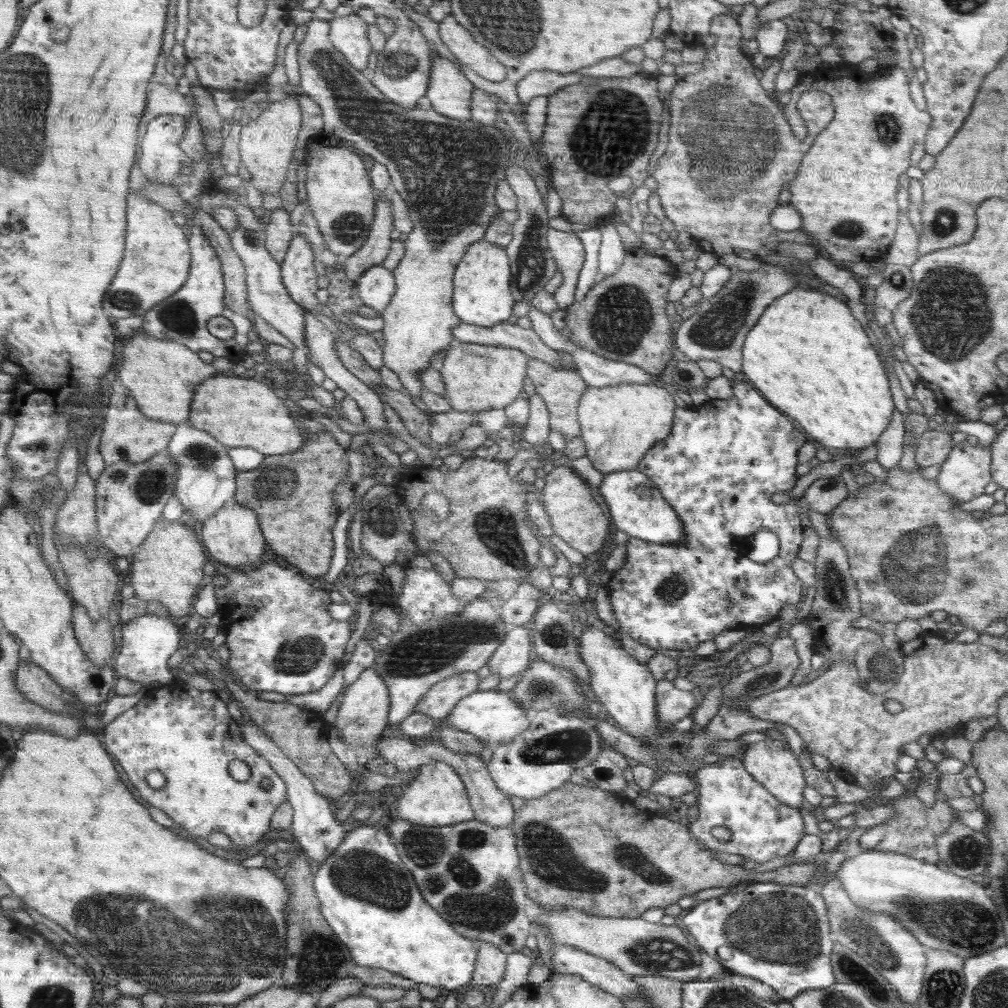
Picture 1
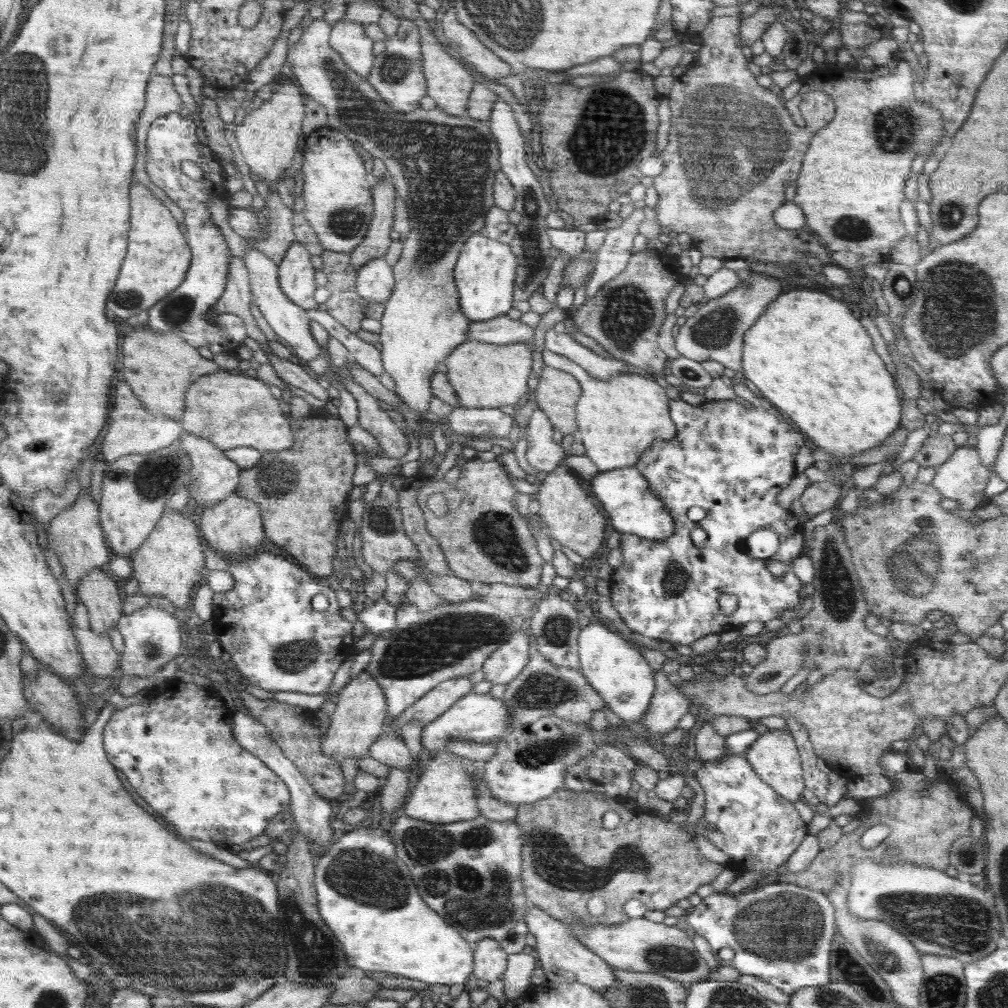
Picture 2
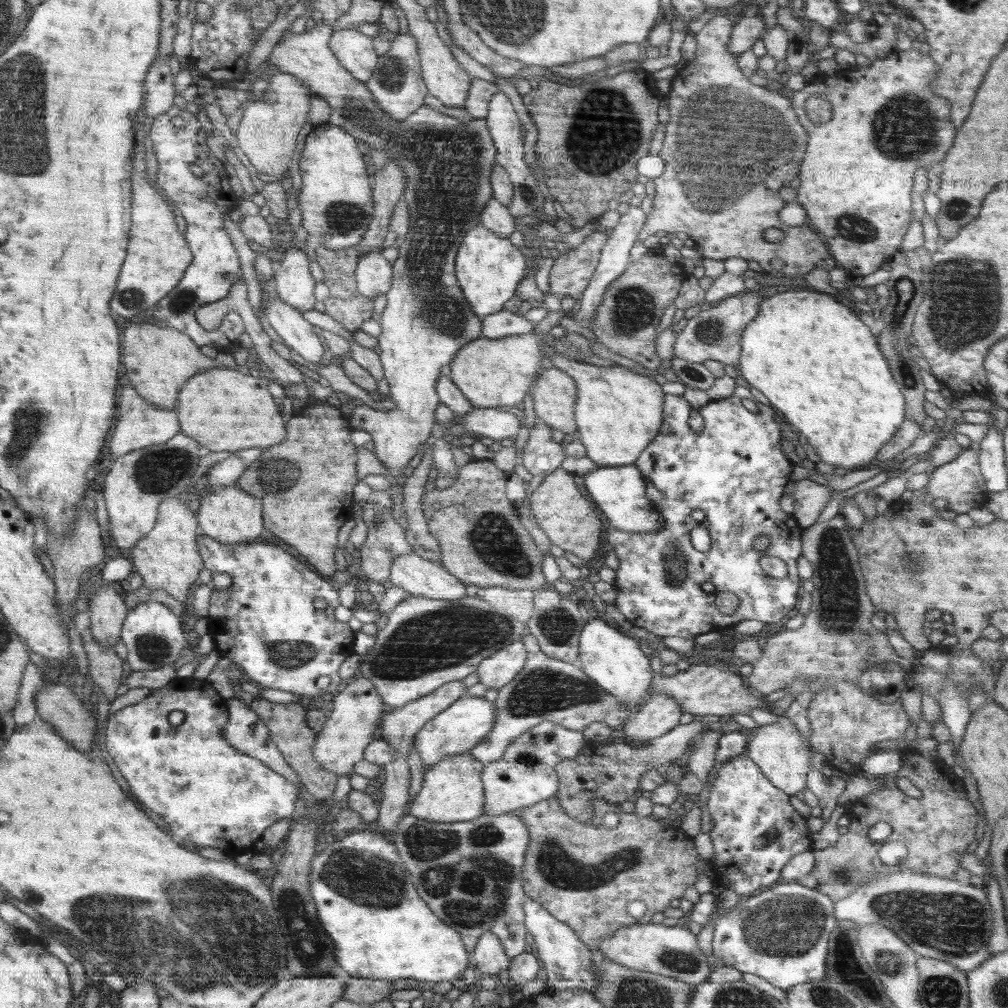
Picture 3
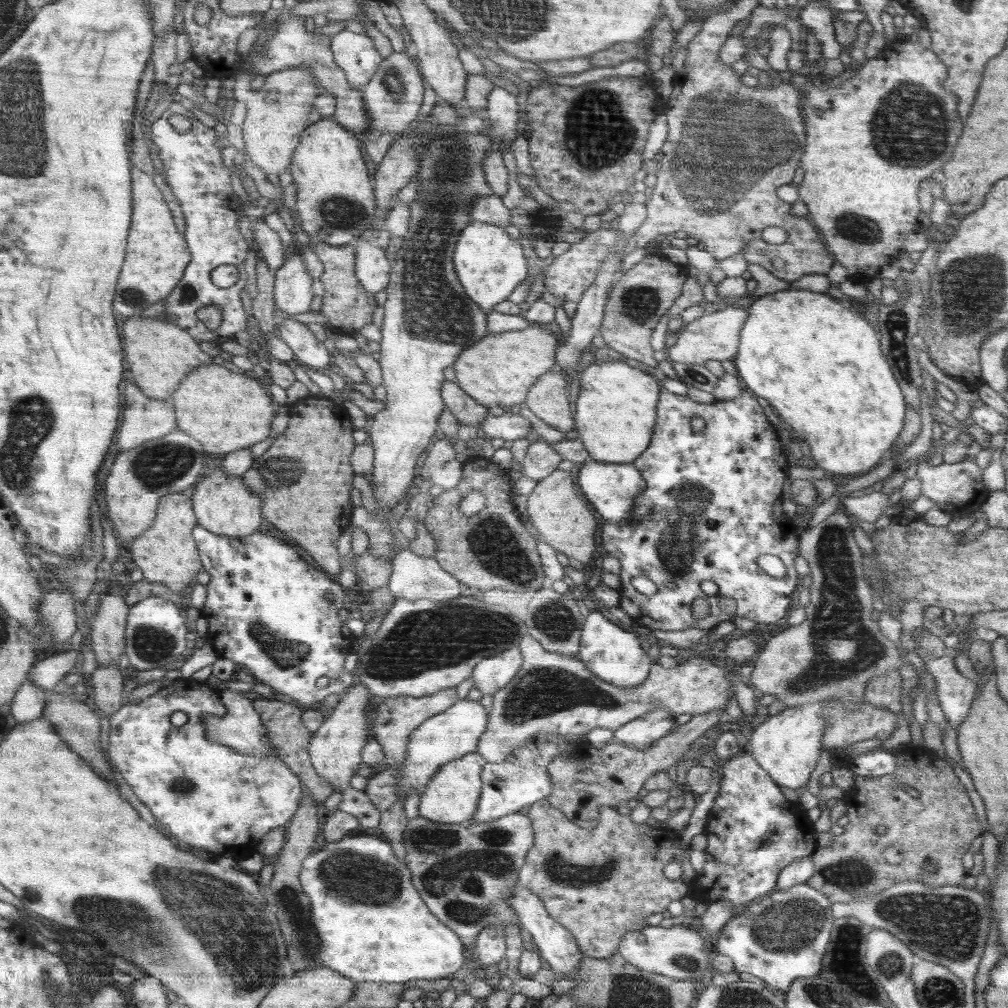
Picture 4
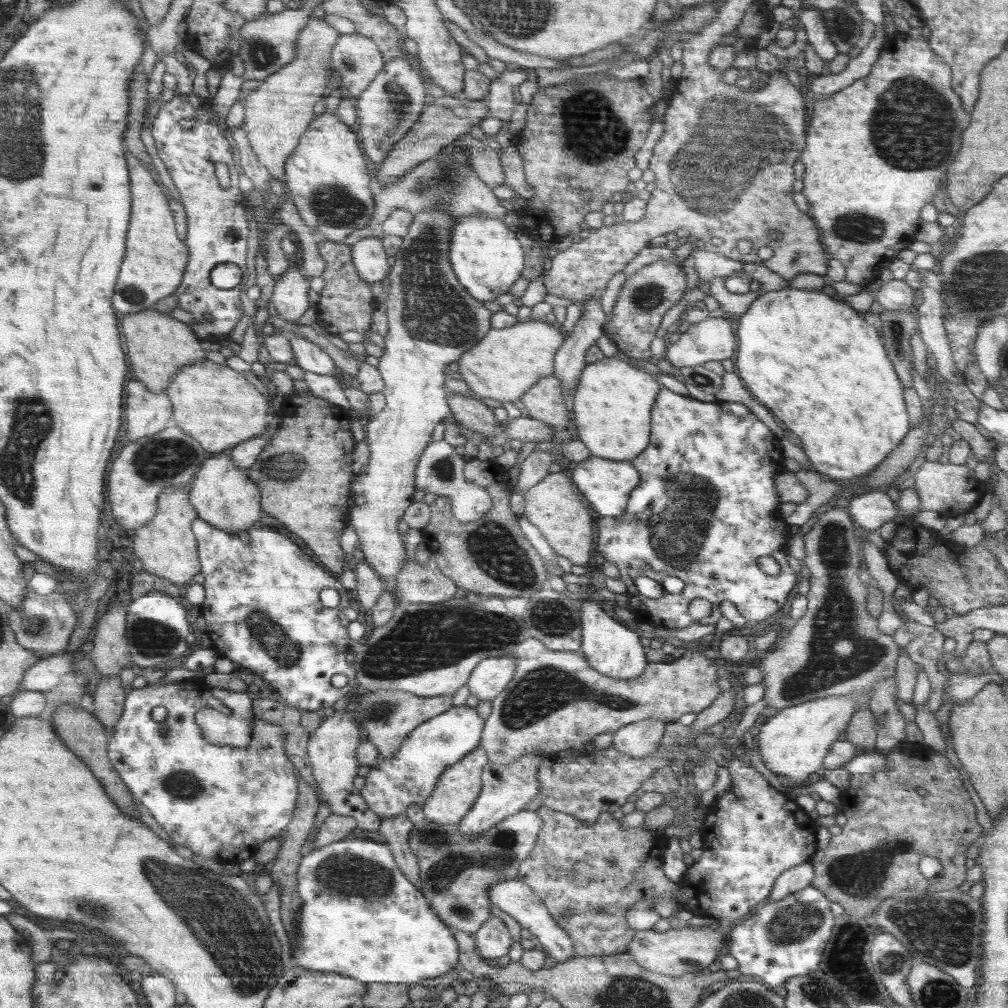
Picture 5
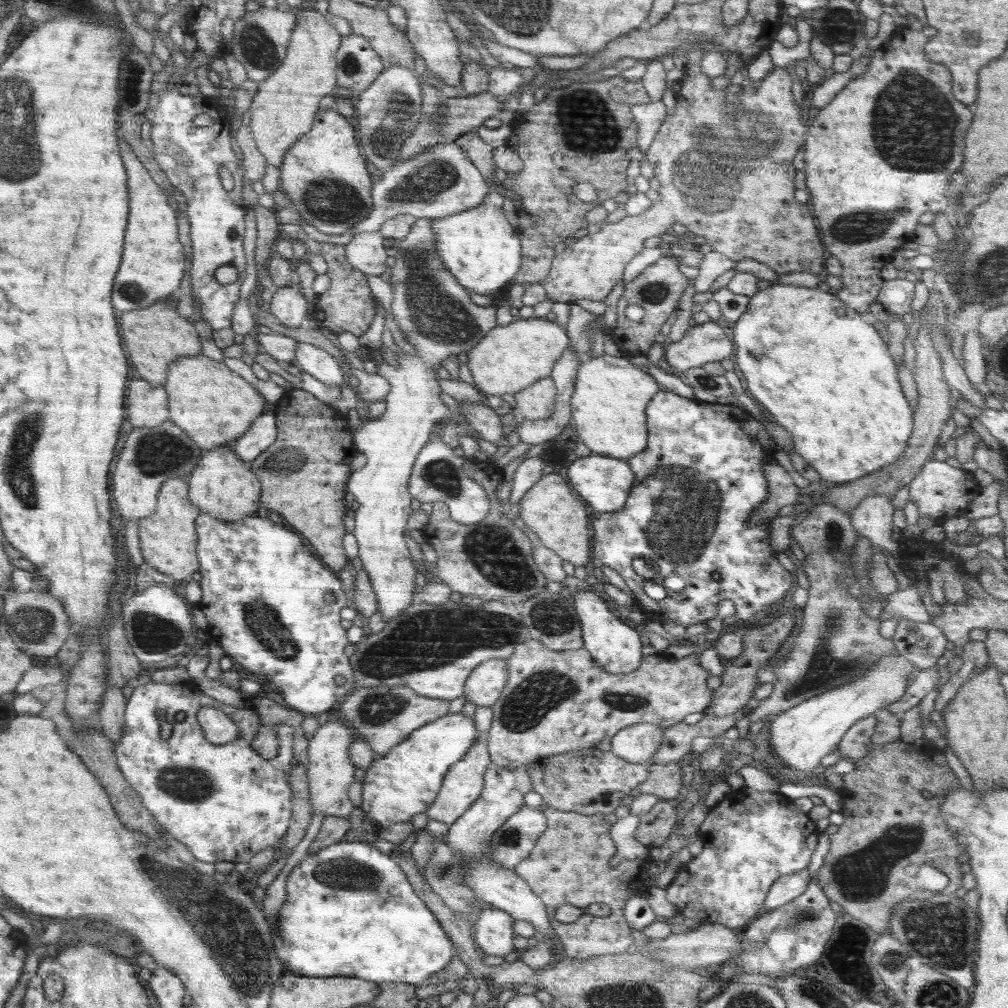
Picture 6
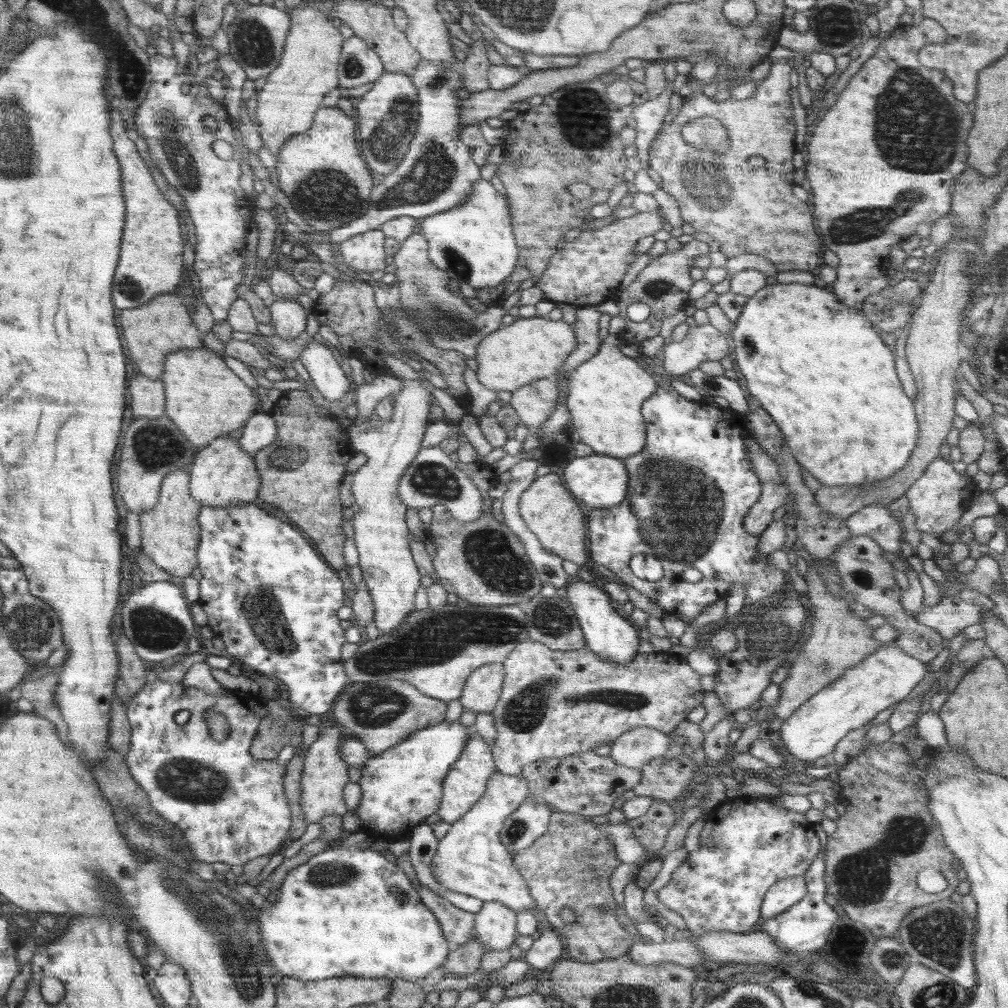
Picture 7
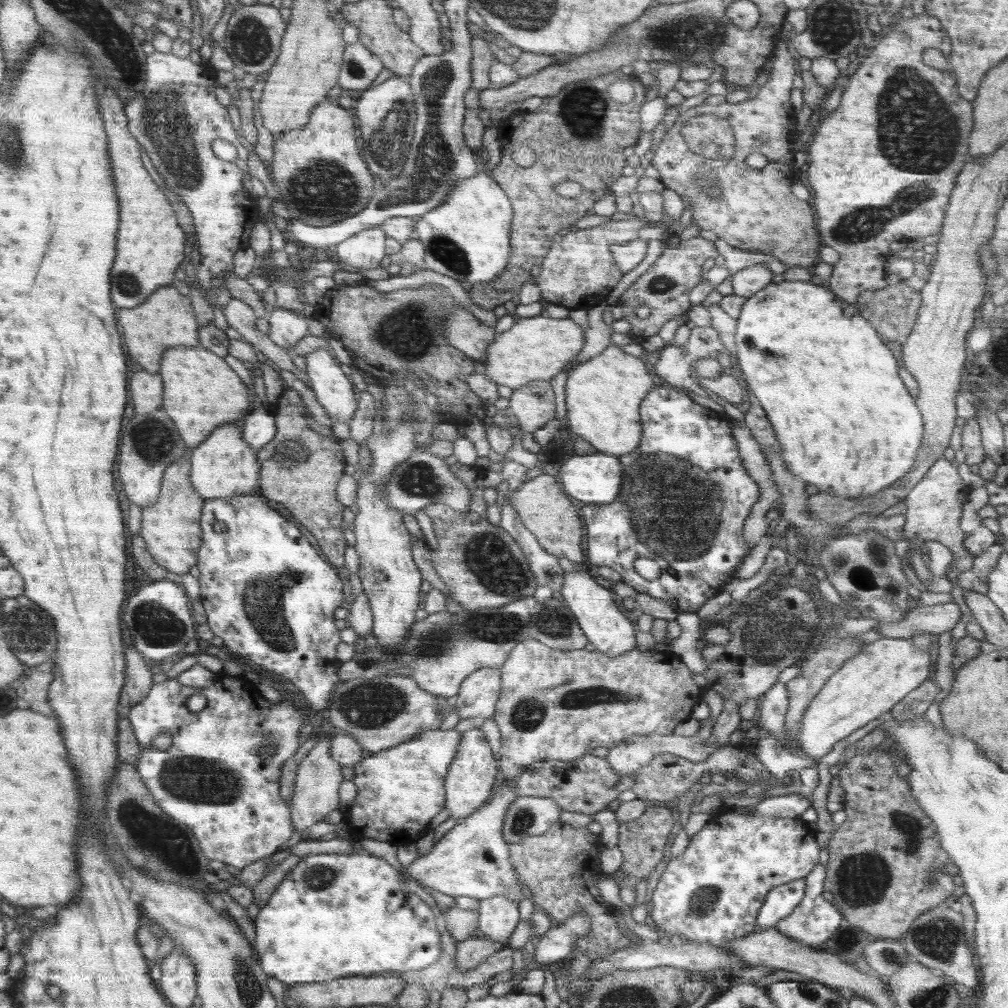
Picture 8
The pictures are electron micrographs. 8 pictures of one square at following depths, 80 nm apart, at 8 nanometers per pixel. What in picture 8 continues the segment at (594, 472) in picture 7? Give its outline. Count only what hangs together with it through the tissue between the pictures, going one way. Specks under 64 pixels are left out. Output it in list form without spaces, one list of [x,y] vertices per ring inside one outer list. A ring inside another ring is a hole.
[[[598,451],[592,455],[568,458],[562,464],[557,478],[563,482],[566,492],[581,504],[604,505],[616,498],[622,484],[622,470],[623,464],[618,457]]]

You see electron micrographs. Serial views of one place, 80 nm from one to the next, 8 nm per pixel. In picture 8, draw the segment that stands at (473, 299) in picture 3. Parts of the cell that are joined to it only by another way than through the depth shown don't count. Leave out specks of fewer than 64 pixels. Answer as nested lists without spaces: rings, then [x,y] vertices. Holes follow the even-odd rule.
[[[481,169],[471,177],[458,179],[444,202],[426,211],[414,225],[411,239],[420,240],[426,247],[427,269],[470,284],[502,276],[512,256],[510,220],[514,220],[514,207],[510,201],[503,187]]]

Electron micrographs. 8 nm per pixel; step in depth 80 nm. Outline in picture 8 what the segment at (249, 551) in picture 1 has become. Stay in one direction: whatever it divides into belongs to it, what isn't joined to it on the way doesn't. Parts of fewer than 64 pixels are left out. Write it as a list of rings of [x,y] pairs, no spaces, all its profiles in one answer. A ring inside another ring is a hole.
[[[232,423],[230,426],[220,426],[191,452],[191,483],[196,494],[204,500],[236,498],[256,493],[262,468],[258,466],[252,448],[242,440],[239,425]]]

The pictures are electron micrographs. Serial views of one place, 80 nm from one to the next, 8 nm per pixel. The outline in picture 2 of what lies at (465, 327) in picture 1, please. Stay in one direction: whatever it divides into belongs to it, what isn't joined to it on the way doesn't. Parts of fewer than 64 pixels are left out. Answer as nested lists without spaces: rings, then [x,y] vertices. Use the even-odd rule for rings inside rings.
[[[504,315],[491,318],[490,321],[471,321],[467,340],[490,344],[523,342],[532,346],[533,336],[534,329],[531,326]],[[546,350],[542,351],[542,358],[546,366],[556,367],[558,370],[567,371],[573,374],[581,383],[582,394],[575,406],[575,414],[578,418],[579,431],[576,438],[580,440],[585,449],[585,456],[598,467],[599,472],[608,472],[626,467],[634,467],[637,460],[642,456],[642,452],[650,449],[655,441],[670,441],[676,436],[676,428],[671,416],[668,416],[668,396],[662,388],[662,384],[656,384],[654,380],[646,380],[646,376],[638,376],[634,370],[632,374],[618,375],[608,381],[595,379],[591,374],[574,362],[572,359],[558,354],[557,352]]]

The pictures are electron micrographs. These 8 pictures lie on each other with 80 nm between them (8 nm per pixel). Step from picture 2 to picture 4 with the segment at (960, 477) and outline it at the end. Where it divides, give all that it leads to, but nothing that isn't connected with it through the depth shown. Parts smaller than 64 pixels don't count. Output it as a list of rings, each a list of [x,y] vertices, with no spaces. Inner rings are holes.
[[[966,454],[966,457],[955,464],[940,464],[930,466],[927,461],[917,467],[916,478],[920,479],[922,495],[938,505],[942,511],[949,512],[952,516],[969,516],[981,509],[987,501],[990,492],[983,483],[983,472],[976,463],[976,456]]]

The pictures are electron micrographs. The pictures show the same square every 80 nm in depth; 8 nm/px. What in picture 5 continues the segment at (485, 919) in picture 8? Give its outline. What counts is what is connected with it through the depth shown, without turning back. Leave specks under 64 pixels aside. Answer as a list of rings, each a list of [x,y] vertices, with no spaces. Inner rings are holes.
[[[492,915],[478,932],[474,935],[475,945],[480,957],[484,960],[498,959],[498,956],[506,956],[512,944],[510,932],[504,926],[504,922]]]

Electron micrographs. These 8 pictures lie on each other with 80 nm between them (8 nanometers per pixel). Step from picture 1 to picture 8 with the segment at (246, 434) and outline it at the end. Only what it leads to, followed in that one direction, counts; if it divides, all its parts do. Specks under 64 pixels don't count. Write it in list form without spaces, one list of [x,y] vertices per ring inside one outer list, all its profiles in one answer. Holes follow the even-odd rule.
[[[175,346],[163,354],[159,375],[168,386],[168,398],[164,398],[164,410],[172,414],[183,442],[193,450],[200,446],[220,426],[236,423],[250,410],[250,398],[244,382],[228,363],[204,347]]]

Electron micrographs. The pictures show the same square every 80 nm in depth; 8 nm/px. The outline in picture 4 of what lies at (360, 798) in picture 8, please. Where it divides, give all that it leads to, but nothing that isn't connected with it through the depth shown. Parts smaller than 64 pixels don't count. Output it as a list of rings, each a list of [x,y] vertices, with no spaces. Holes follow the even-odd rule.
[[[465,698],[455,702],[451,709],[429,718],[414,730],[409,736],[406,761],[402,761],[393,769],[388,767],[384,771],[385,777],[369,776],[363,792],[381,813],[390,809],[399,798],[407,798],[412,792],[417,792],[421,796],[443,764],[478,749],[479,738],[486,732],[488,716],[490,714],[479,701]]]

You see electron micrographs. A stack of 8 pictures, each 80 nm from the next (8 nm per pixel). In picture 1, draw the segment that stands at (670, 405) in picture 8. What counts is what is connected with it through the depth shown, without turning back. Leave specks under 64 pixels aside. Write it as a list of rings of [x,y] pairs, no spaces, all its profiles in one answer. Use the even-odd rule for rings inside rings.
[[[733,380],[732,385],[732,398],[726,400],[708,399],[697,408],[694,406],[682,408],[676,405],[676,434],[672,434],[672,438],[666,438],[664,442],[660,442],[660,446],[656,446],[656,450],[648,450],[648,458],[644,458],[644,462],[640,462],[640,466],[636,466],[638,471],[642,471],[644,475],[647,475],[655,483],[660,490],[660,495],[667,500],[668,504],[671,504],[672,508],[675,508],[676,514],[682,519],[685,527],[681,543],[658,544],[641,538],[630,537],[625,545],[627,555],[624,566],[620,570],[609,573],[605,581],[613,611],[620,626],[636,642],[646,644],[646,646],[653,649],[694,650],[700,642],[719,636],[718,634],[720,633],[725,634],[727,631],[737,633],[750,626],[760,627],[767,622],[772,622],[779,618],[778,612],[782,610],[782,606],[786,606],[786,604],[800,606],[804,599],[806,587],[796,577],[791,568],[792,562],[797,559],[797,552],[800,550],[801,542],[803,541],[804,528],[800,525],[800,517],[797,510],[799,501],[791,498],[784,504],[774,504],[770,497],[775,493],[788,492],[794,488],[797,480],[795,471],[798,464],[798,451],[809,439],[804,434],[804,431],[796,426],[793,419],[775,406],[772,406],[750,382],[747,382],[747,380],[742,382]],[[760,529],[771,530],[779,540],[779,553],[772,560],[762,563],[754,562],[746,555],[751,548],[749,536]]]

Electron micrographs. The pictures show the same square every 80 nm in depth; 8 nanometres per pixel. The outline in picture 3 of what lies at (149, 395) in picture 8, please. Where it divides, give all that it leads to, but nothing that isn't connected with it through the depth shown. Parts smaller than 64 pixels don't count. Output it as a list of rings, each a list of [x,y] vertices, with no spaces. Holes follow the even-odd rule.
[[[132,386],[121,387],[120,393],[120,414],[117,414],[116,430],[112,436],[112,442],[108,444],[108,458],[116,460],[138,449],[148,446],[164,445],[172,440],[176,434],[180,434],[180,426],[177,410],[168,410],[153,405],[145,398],[140,398]]]

